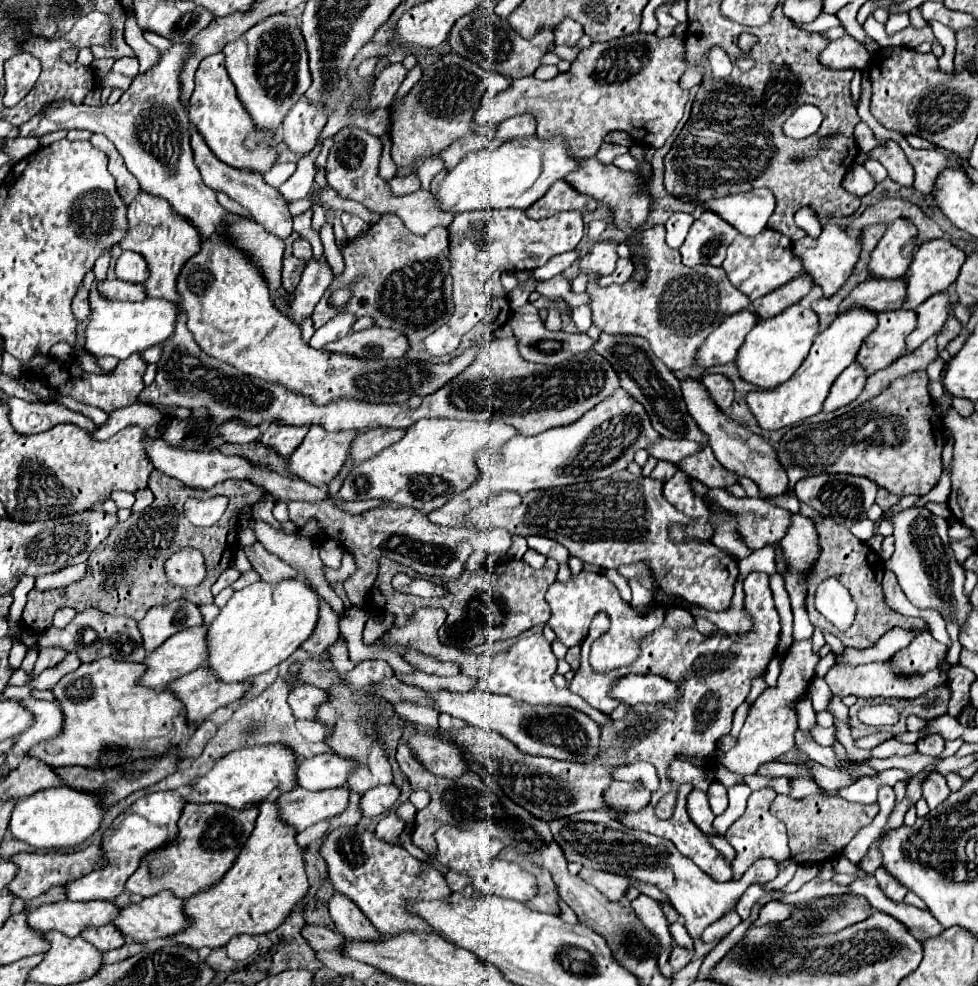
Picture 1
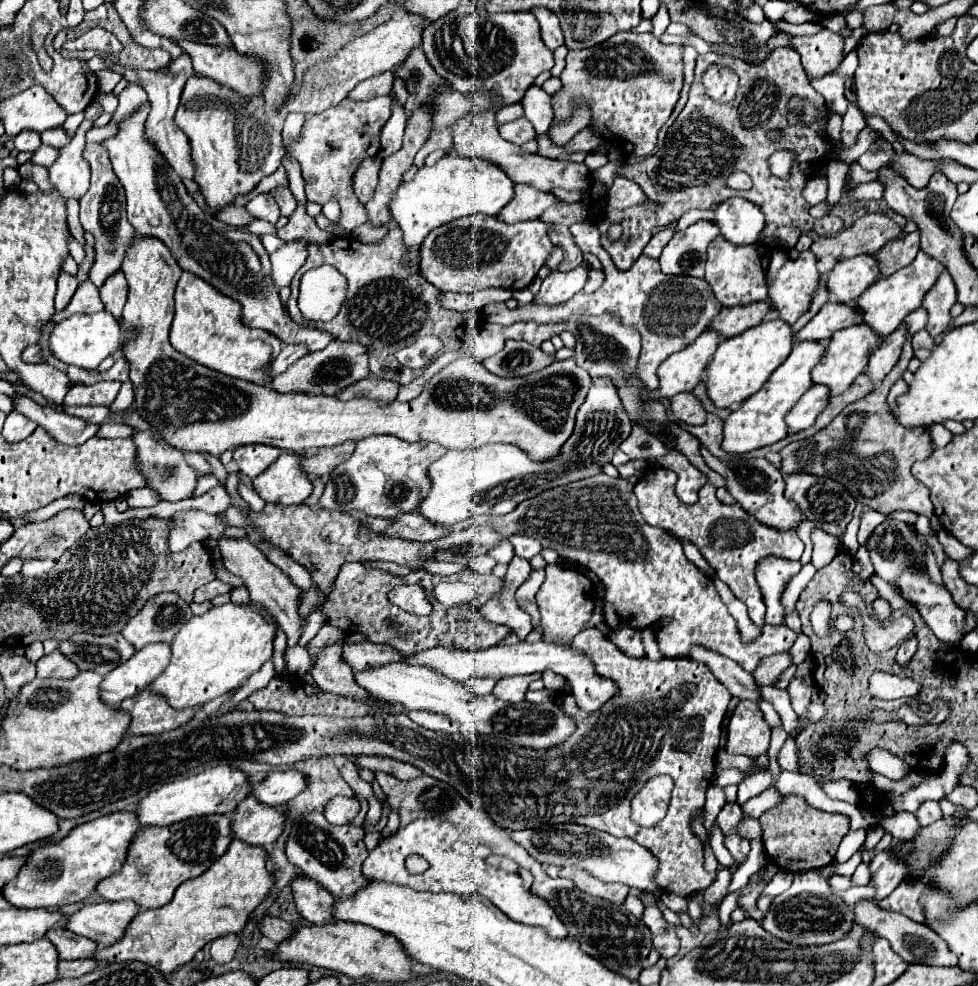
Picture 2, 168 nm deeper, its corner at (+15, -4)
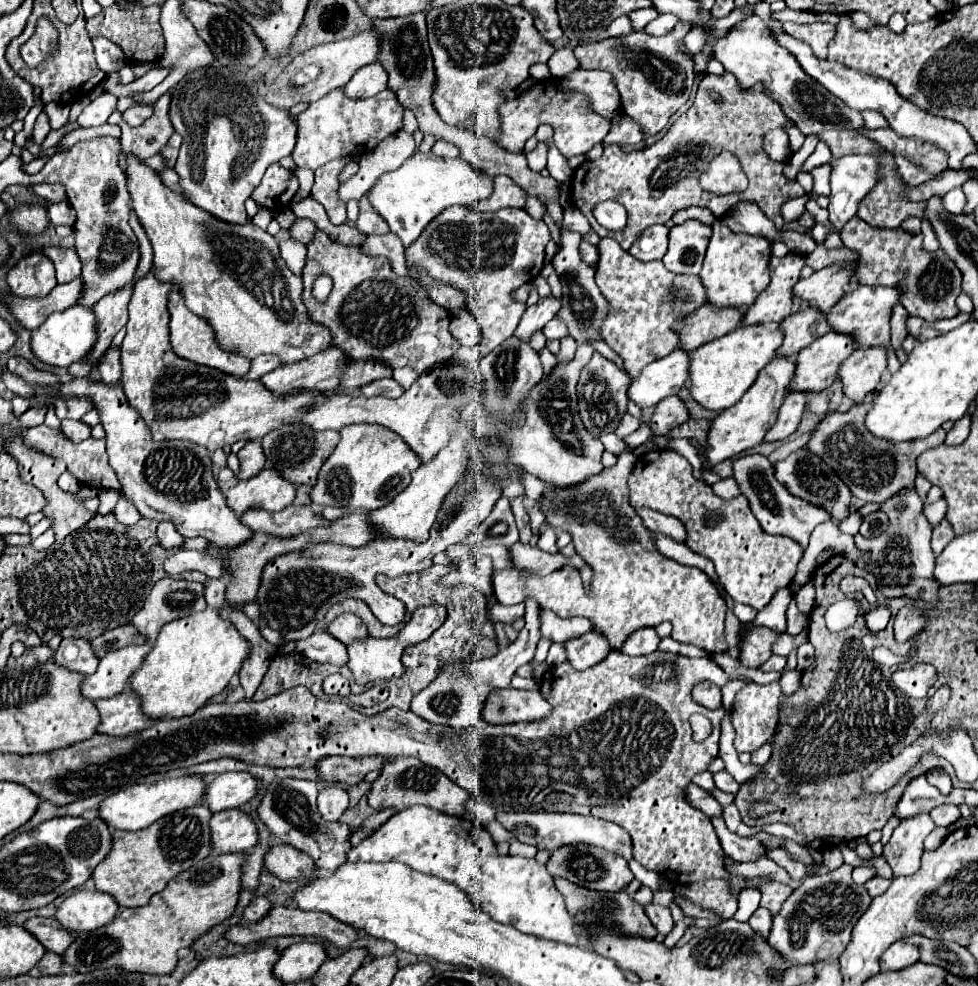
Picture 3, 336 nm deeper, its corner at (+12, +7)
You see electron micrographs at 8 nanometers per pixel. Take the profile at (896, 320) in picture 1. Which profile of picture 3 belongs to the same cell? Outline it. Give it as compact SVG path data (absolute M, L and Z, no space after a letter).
M829 331L815 339L809 347L801 349L795 357L795 373L789 383L789 391L815 393L829 387L837 377L837 367L855 351L851 337Z

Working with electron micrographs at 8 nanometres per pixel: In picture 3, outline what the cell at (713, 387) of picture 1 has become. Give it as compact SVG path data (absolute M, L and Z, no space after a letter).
M673 395L673 397L663 399L655 407L655 413L649 421L649 427L653 431L653 437L661 437L661 435L667 435L677 425L685 423L687 419L689 419L689 413L687 413L683 401L677 395Z

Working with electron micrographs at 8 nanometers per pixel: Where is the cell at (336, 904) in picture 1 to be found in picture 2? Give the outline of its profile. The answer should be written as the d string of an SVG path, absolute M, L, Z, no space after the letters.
M298 876L292 882L292 890L294 890L294 900L298 904L298 912L302 918L306 918L312 924L336 922L336 918L332 918L332 908L336 900L320 884L316 884L310 878Z

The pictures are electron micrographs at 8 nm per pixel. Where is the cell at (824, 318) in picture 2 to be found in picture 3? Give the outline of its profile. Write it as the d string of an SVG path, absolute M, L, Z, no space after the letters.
M801 309L781 321L779 329L785 339L779 347L777 357L795 357L803 347L813 343L813 339L829 333L825 313L815 313L815 309Z

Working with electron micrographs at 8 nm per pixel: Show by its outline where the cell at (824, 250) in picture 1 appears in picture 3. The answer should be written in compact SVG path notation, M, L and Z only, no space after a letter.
M789 253L783 259L771 259L769 287L757 297L757 301L745 311L741 325L765 325L765 323L781 323L791 315L793 297L791 289L795 281L799 281L799 273L805 265L805 257L797 253Z

